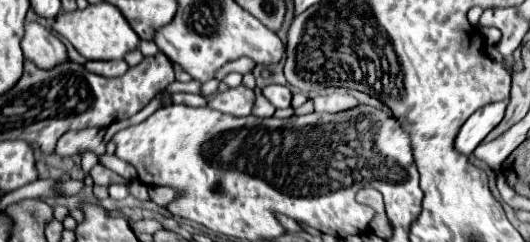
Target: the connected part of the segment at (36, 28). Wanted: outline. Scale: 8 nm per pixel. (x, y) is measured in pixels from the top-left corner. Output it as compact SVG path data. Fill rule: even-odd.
M26 23L26 31L22 37L24 57L42 69L50 69L68 59L64 43L40 23Z

